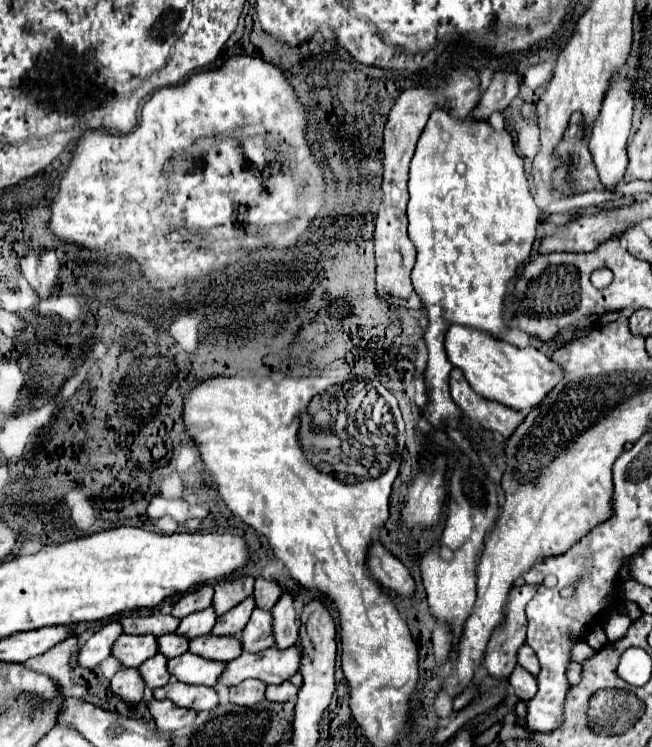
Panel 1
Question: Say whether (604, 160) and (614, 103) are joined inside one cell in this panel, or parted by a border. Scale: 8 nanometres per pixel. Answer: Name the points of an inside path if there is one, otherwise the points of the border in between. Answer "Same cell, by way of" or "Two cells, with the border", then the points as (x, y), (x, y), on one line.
Same cell, by way of (602, 158)

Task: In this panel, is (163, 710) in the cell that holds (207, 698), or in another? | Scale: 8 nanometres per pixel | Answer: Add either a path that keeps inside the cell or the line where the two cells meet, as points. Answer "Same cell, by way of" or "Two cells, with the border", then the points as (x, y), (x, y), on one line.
Two cells, with the border (154, 698), (158, 700), (169, 699), (169, 701), (172, 701), (175, 705), (178, 705), (179, 707), (184, 707), (185, 709), (195, 710), (198, 714)

